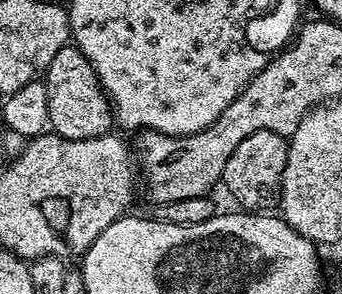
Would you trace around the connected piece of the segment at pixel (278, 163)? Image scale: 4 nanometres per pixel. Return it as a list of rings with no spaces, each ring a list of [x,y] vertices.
[[[261,131],[260,133],[252,133],[248,137],[244,137],[244,141],[240,141],[240,145],[236,145],[236,149],[232,153],[232,157],[228,157],[228,165],[224,165],[224,173],[220,180],[221,186],[226,186],[226,191],[239,203],[239,208],[245,209],[250,213],[262,213],[279,202],[282,193],[282,178],[284,177],[284,169],[286,168],[286,158],[288,157],[288,139],[287,136],[277,135],[271,131]]]

